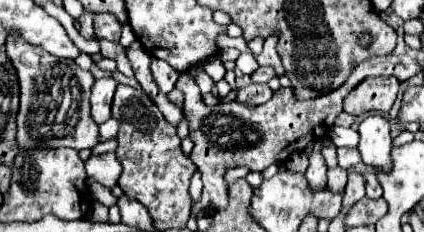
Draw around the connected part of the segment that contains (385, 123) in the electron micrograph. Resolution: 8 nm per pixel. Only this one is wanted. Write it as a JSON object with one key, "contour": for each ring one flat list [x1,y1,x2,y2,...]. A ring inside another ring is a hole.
{"contour":[[368,115,360,121,358,133,360,133,358,151,362,155,362,161,370,167,390,169,390,149,392,149,390,121,382,115]]}

